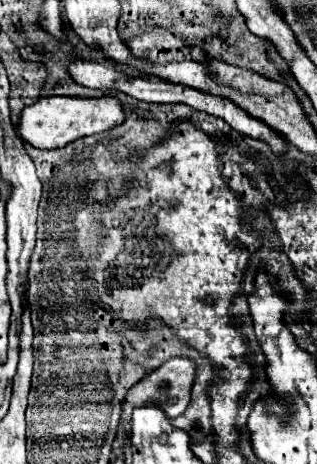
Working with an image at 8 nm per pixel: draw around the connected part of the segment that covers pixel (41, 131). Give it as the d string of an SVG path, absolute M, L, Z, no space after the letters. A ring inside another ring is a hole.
M51 95L51 97L41 97L37 103L23 109L17 133L21 139L31 143L33 147L57 149L57 147L65 147L69 141L75 141L77 137L87 137L87 135L109 131L121 125L123 121L125 121L125 107L113 95L93 97L93 99Z

